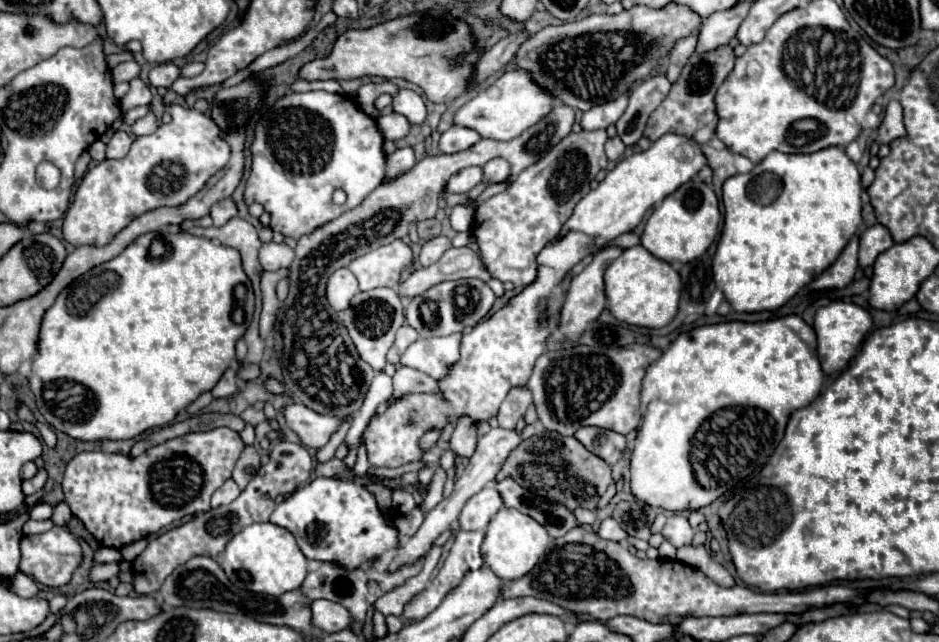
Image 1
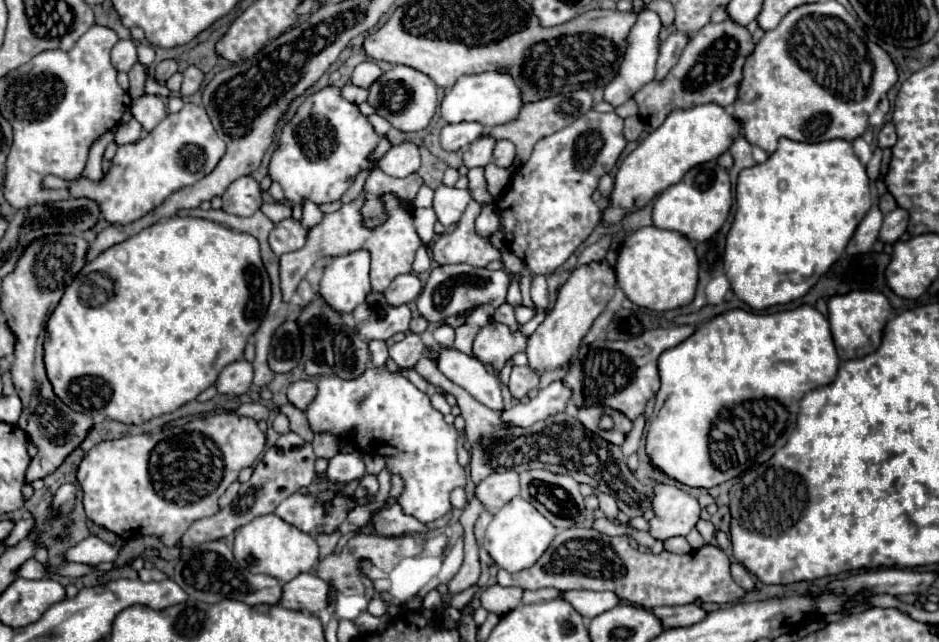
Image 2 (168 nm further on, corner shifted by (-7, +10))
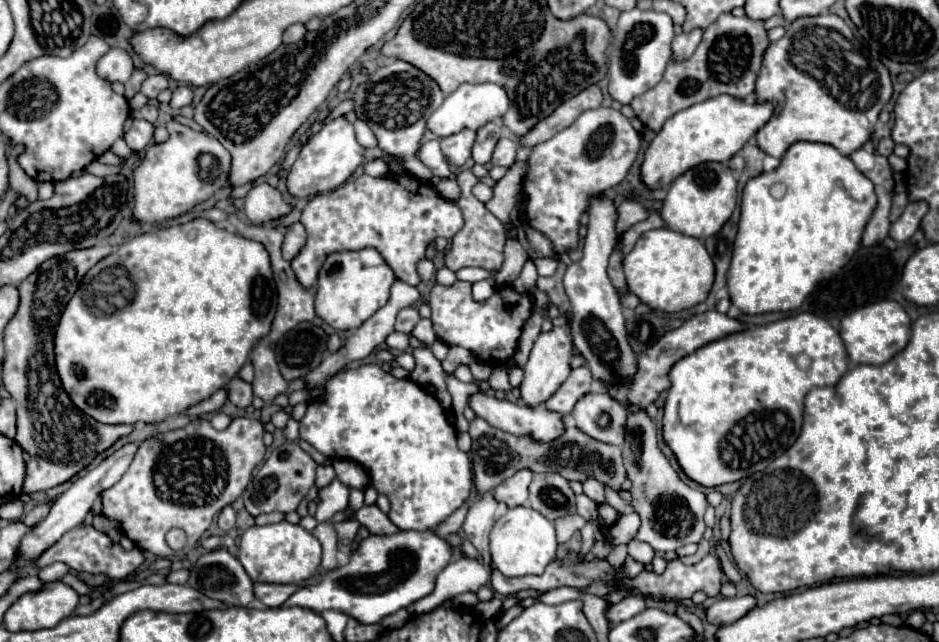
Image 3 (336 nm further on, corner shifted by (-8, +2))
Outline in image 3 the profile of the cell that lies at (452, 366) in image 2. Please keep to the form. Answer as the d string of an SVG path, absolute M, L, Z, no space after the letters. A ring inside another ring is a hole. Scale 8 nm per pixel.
M478 392L470 398L470 406L474 408L476 416L484 418L490 426L510 432L512 436L530 436L536 442L554 442L566 430L564 418L558 416L558 412L550 412L548 408L542 408L542 406L530 408L524 404L512 404L508 400L496 400L494 396L486 396L482 392Z

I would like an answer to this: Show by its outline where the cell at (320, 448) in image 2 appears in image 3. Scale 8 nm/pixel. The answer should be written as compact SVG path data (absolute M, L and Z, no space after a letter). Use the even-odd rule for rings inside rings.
M318 466L318 472L316 472L316 488L318 490L326 488L334 478L336 478L336 472L334 472L332 466Z

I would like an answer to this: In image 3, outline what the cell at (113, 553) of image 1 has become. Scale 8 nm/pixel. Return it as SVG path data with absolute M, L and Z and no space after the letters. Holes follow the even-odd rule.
M56 562L56 564L52 564L52 566L42 568L42 570L38 572L38 578L40 578L44 584L48 584L48 582L54 582L54 580L60 580L64 574L68 574L68 566Z

